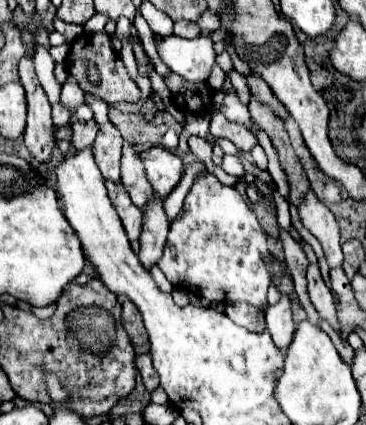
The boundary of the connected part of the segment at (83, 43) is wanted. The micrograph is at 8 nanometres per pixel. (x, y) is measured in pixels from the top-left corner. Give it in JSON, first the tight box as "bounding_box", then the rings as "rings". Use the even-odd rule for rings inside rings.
{"bounding_box":[67,33,141,105],"rings":[[[83,33],[75,39],[75,43],[71,45],[69,57],[67,57],[67,69],[71,75],[75,75],[75,79],[79,81],[79,85],[83,85],[85,91],[91,91],[95,95],[99,95],[101,99],[105,99],[109,105],[113,103],[139,103],[141,99],[141,91],[135,85],[135,81],[129,79],[129,75],[125,73],[125,65],[119,57],[119,53],[111,47],[111,37],[107,33]],[[87,63],[95,63],[97,71],[99,71],[99,85],[95,89],[91,89],[89,81],[87,81]]]}

